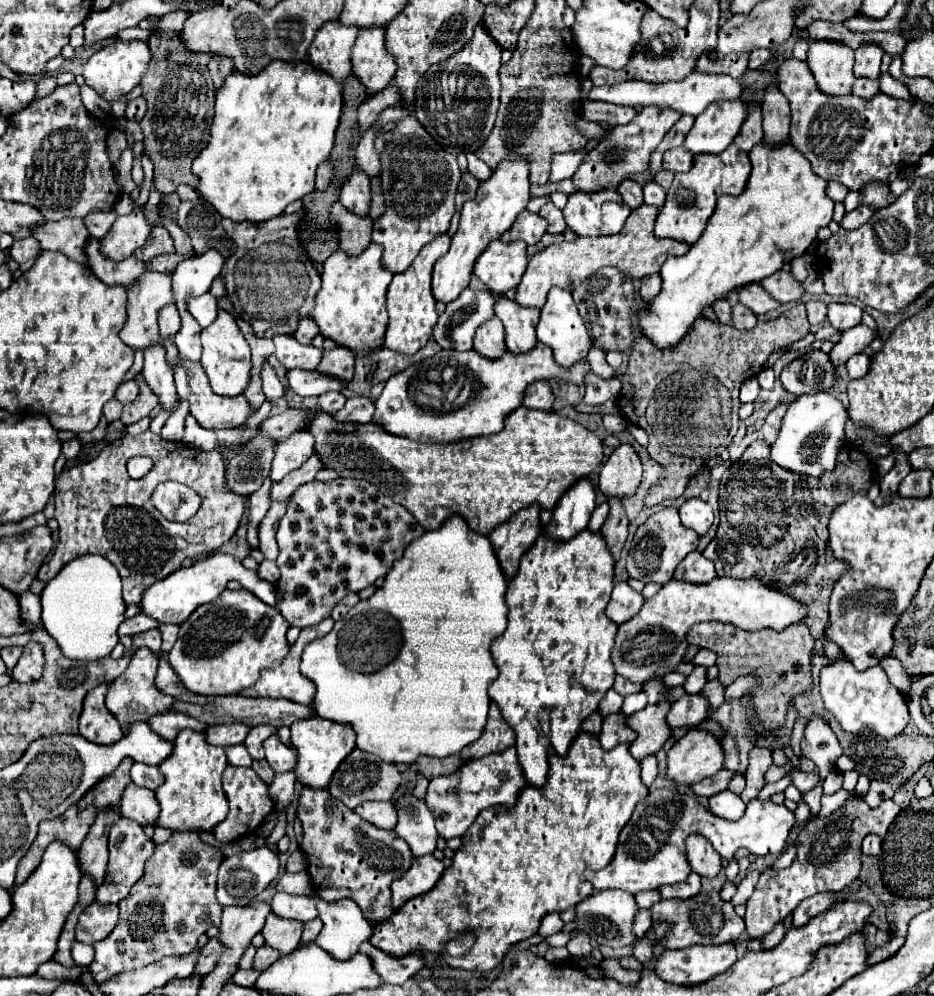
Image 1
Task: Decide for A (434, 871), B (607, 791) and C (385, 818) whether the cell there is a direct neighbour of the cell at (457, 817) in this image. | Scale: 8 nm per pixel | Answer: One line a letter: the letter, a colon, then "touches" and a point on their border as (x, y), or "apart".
A: apart
B: touches (494, 806)
C: apart

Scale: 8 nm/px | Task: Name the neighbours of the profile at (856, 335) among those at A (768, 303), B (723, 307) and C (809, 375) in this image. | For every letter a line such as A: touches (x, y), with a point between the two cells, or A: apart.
A: apart
B: apart
C: touches (831, 362)

